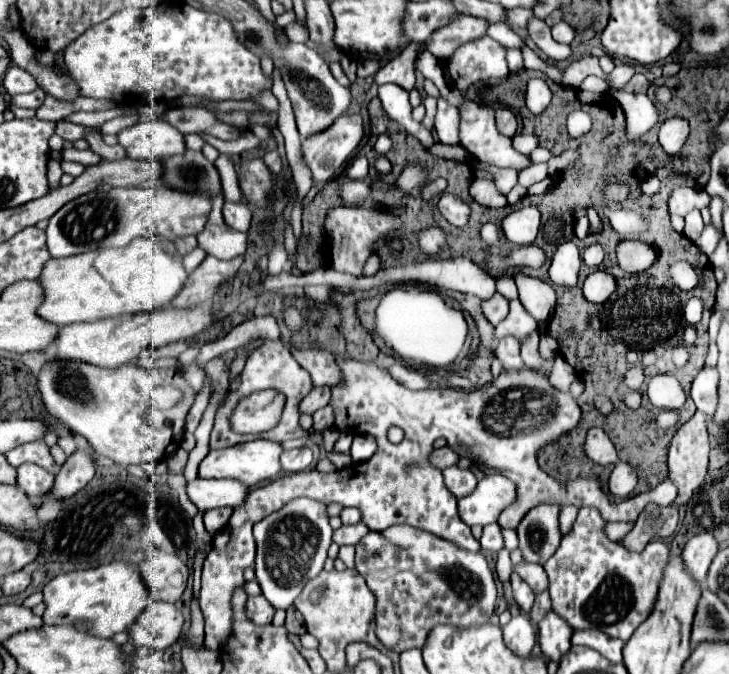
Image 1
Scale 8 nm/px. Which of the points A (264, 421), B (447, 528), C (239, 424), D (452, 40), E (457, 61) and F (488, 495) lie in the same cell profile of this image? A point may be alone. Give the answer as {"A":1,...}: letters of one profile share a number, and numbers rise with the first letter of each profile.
{"A":1,"B":2,"C":1,"D":3,"E":4,"F":5}

